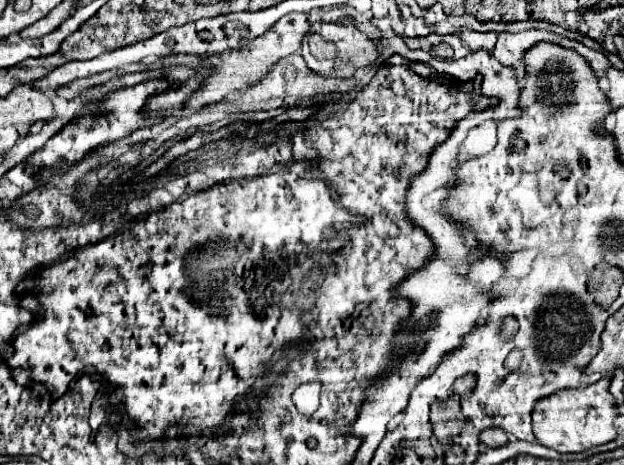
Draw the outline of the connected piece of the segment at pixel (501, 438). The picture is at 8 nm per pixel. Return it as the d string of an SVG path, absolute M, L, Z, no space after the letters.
M487 428L485 432L481 432L479 440L487 448L499 448L499 446L505 446L507 444L507 434L501 428Z

